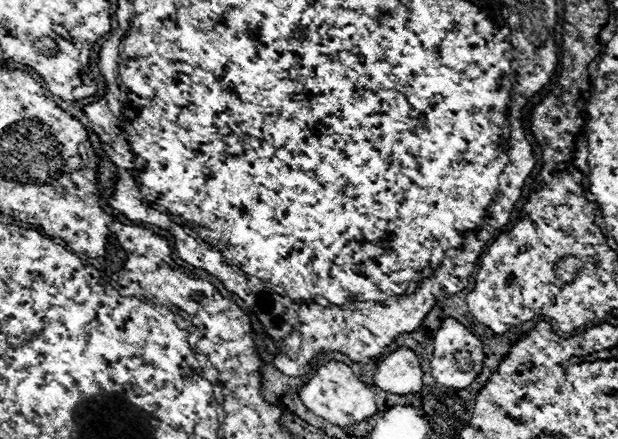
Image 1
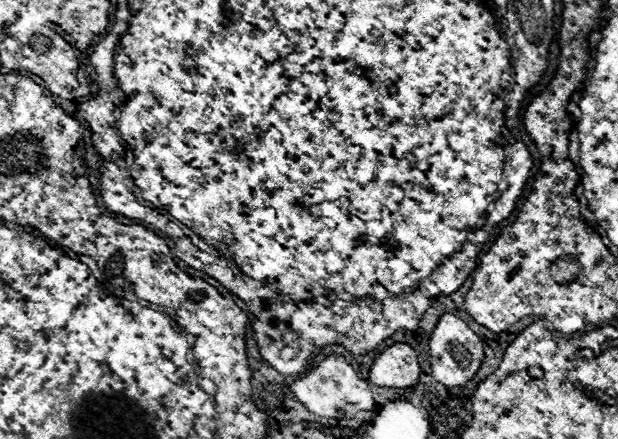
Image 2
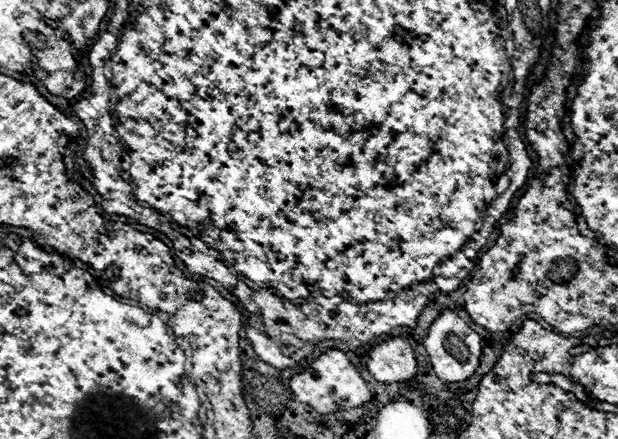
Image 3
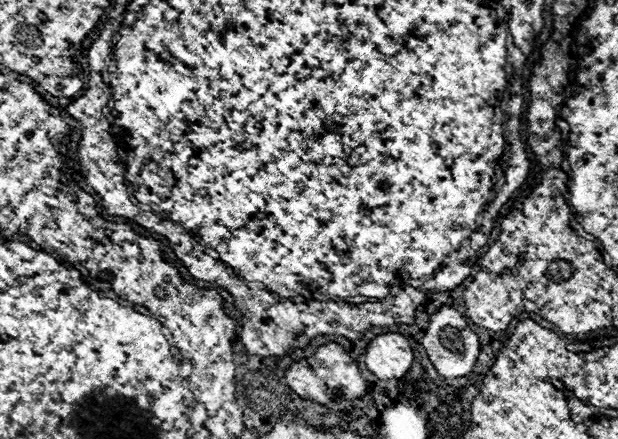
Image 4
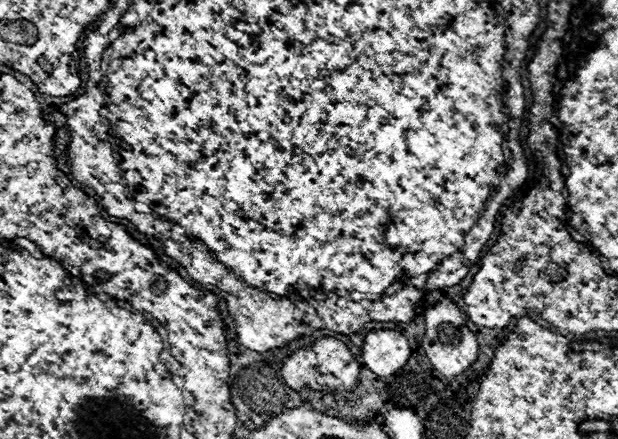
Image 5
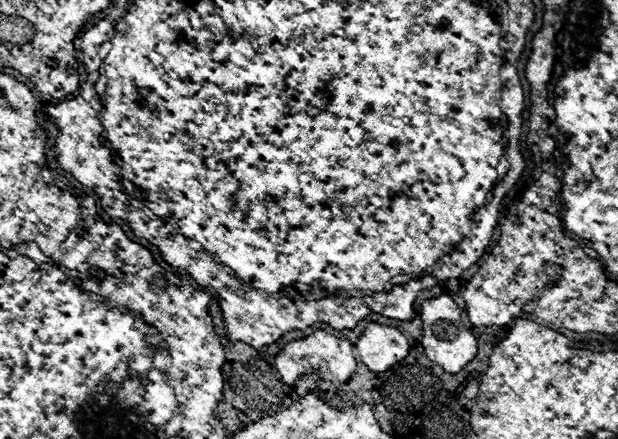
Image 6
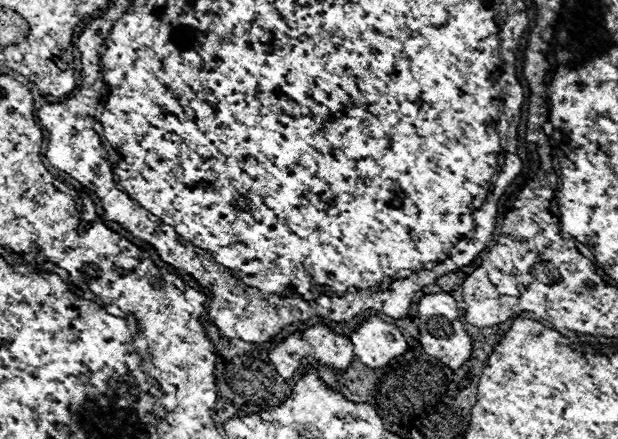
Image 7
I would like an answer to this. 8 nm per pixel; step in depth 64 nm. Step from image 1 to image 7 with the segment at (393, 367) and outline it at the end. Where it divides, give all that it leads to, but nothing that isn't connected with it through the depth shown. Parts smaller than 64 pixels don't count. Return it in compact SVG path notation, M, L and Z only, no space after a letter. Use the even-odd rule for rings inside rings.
M368 316L350 334L350 340L354 344L354 354L370 368L386 366L392 358L406 352L406 338L400 330L378 316Z

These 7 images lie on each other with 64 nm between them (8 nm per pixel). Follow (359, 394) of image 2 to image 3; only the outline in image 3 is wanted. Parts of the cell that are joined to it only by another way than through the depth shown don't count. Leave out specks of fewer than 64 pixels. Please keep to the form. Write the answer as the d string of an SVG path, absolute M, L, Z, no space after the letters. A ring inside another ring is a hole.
M328 348L326 352L322 352L310 366L306 366L302 372L294 374L288 384L290 384L292 392L296 394L296 398L300 402L312 406L320 414L336 412L340 406L344 410L350 410L350 408L356 408L356 406L364 406L372 398L364 378L358 374L356 366L338 348Z

